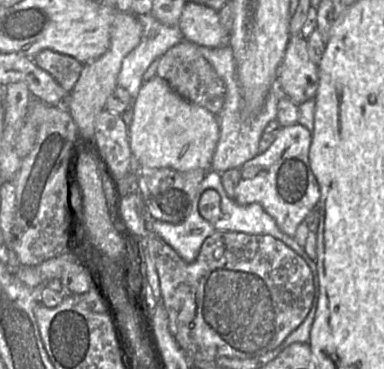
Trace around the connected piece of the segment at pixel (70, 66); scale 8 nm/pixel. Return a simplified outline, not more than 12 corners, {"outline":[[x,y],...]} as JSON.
{"outline":[[43,49],[33,58],[69,93],[83,64]]}

